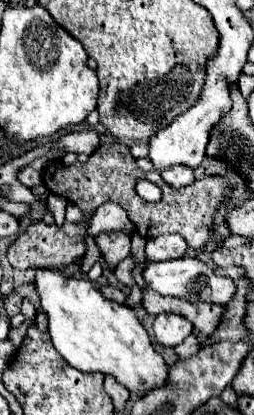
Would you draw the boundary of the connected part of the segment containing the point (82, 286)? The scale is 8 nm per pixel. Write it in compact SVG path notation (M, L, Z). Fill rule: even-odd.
M37 268L33 288L47 316L53 346L73 368L81 372L113 374L129 392L141 396L165 384L169 366L151 348L145 328L129 306L105 298L91 280L69 278L53 268Z

